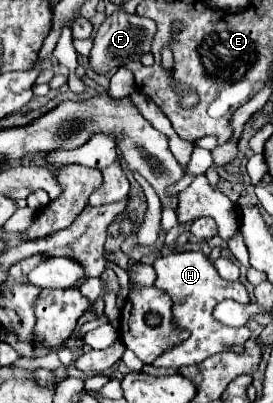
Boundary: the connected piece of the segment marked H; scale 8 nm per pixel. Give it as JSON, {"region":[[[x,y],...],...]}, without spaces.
{"region":[[[185,251],[185,253],[171,253],[167,257],[159,257],[153,263],[155,271],[157,271],[157,281],[155,287],[163,289],[165,293],[171,295],[171,299],[175,301],[175,321],[179,321],[179,325],[183,325],[183,329],[187,329],[191,333],[191,337],[179,347],[173,349],[171,353],[163,353],[163,357],[159,357],[157,361],[153,361],[153,367],[187,367],[187,365],[197,365],[201,361],[205,361],[207,357],[225,351],[225,347],[231,343],[239,343],[243,345],[249,337],[251,331],[247,327],[237,329],[237,327],[227,327],[223,323],[219,323],[213,317],[213,309],[217,303],[221,303],[223,299],[233,299],[239,303],[249,303],[249,295],[247,289],[241,281],[225,281],[213,261],[203,255],[201,251]]]}

